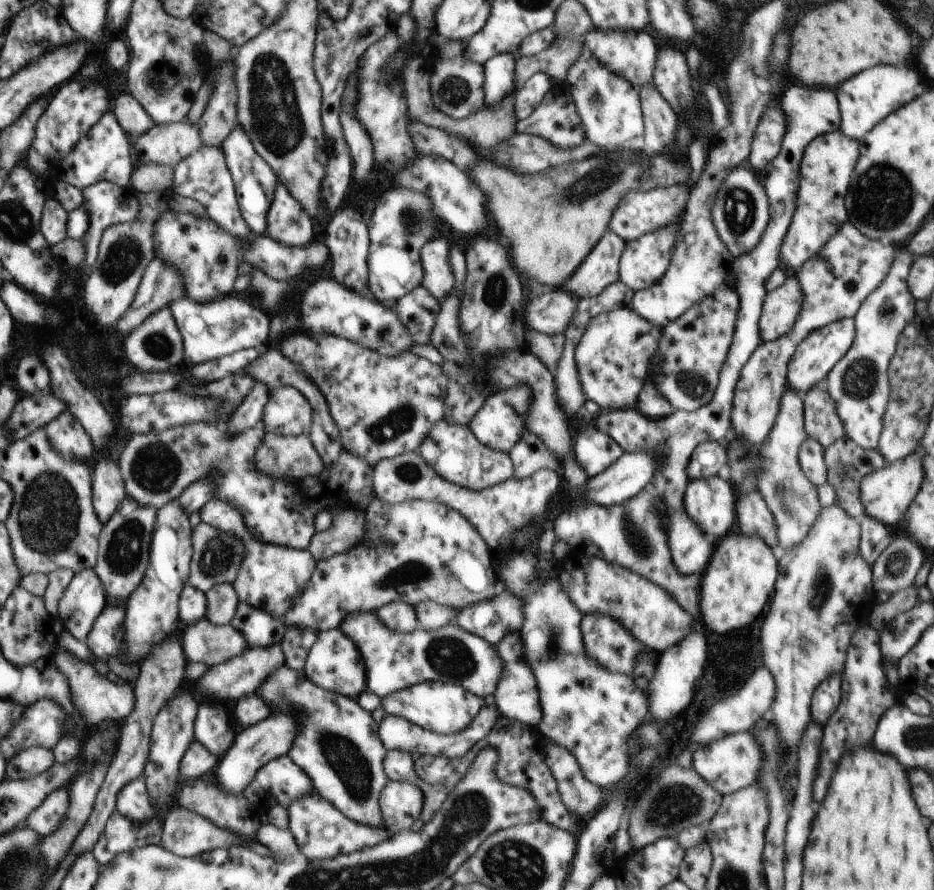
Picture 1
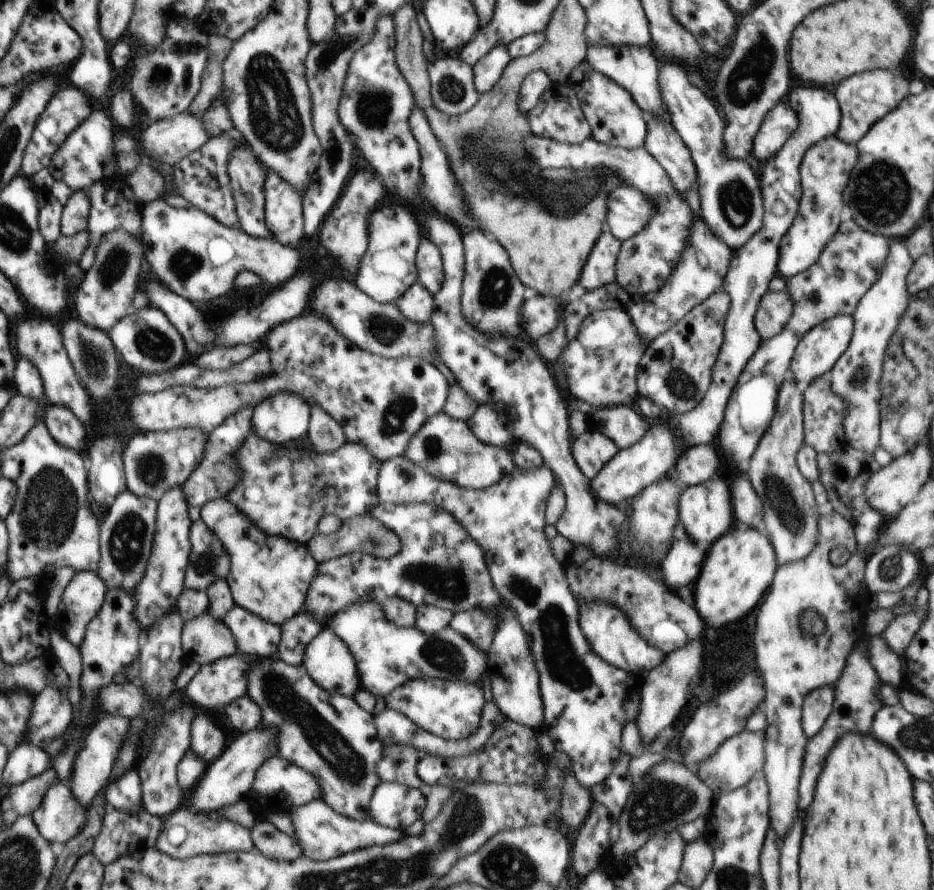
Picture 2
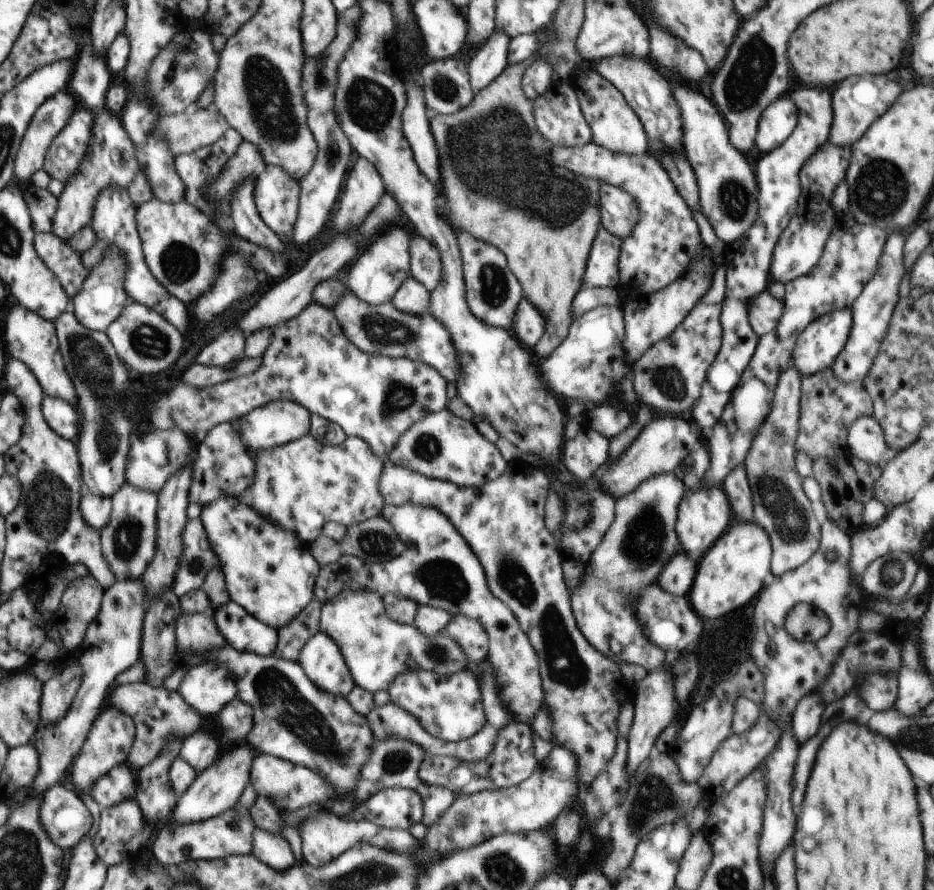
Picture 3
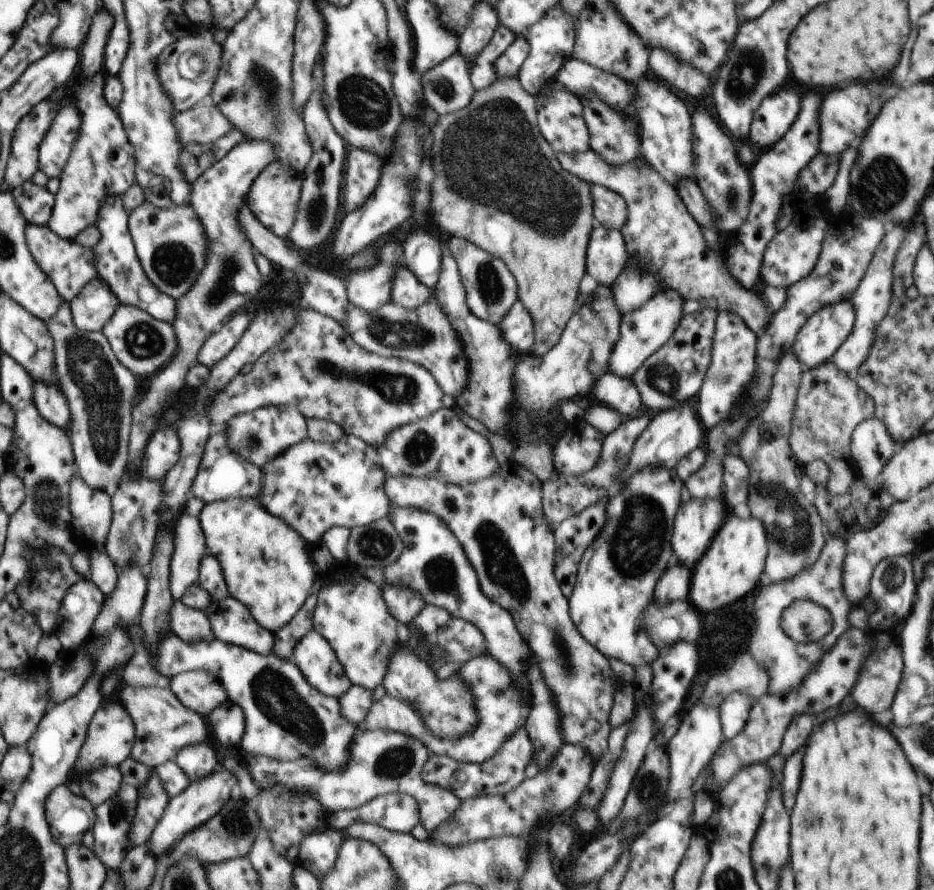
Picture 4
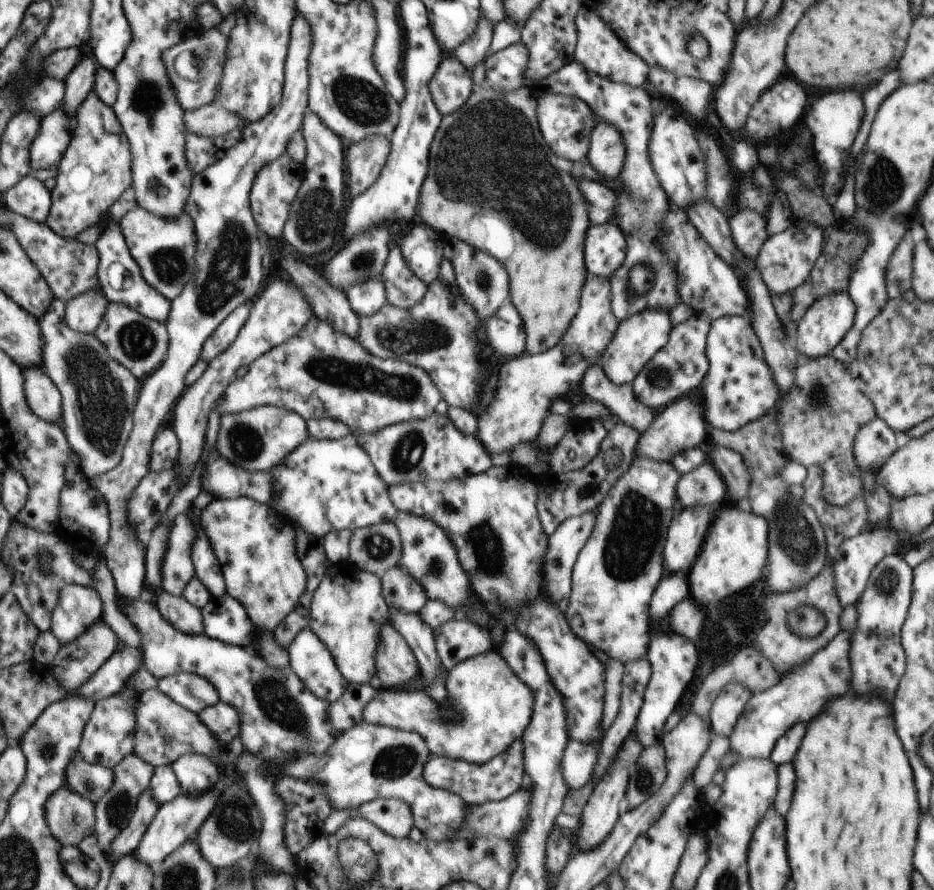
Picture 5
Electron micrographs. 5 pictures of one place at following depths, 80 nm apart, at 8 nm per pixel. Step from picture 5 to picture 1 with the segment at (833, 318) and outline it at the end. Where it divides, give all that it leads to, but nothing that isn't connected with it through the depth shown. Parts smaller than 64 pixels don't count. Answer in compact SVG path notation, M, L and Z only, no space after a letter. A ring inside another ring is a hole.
M840 319L818 330L814 329L800 344L788 363L787 386L800 395L806 394L820 380L824 380L834 365L848 352L855 337L855 320Z

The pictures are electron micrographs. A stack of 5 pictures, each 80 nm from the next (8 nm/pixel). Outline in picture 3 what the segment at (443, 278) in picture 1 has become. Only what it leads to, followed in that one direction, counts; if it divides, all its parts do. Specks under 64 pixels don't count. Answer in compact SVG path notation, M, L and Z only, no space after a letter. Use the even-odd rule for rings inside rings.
M422 235L412 236L409 246L411 274L432 292L441 279L441 256L438 249Z

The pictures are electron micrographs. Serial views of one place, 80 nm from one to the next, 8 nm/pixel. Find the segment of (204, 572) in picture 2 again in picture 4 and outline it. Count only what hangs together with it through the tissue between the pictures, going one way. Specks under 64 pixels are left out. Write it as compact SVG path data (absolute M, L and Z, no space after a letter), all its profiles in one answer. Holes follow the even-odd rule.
M184 513L175 524L173 543L169 585L174 600L181 600L194 583L198 584L201 560L208 552L199 518Z

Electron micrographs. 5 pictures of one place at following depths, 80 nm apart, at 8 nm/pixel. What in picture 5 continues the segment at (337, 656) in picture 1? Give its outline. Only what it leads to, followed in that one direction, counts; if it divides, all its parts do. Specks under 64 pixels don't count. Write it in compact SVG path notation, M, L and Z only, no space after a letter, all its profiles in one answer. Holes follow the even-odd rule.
M309 626L303 628L296 635L287 651L289 654L288 664L295 674L299 676L299 679L302 680L303 684L306 685L306 688L311 690L318 698L333 703L344 694L350 684L349 680L346 680L341 675L331 652Z

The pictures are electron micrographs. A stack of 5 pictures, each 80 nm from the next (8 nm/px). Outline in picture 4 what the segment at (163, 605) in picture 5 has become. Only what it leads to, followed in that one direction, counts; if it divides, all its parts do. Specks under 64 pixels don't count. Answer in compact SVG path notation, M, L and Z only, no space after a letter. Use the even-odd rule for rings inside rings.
M174 600L174 602L170 619L172 633L187 643L216 639L205 611L188 608L181 600Z

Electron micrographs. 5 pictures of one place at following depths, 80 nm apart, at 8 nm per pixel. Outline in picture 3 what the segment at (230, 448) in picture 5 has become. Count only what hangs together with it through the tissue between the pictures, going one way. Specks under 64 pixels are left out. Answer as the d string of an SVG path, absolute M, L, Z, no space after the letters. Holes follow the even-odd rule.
M277 400L250 411L238 420L243 441L250 454L256 454L266 447L281 447L309 434L309 420L312 414L305 406L289 400Z

